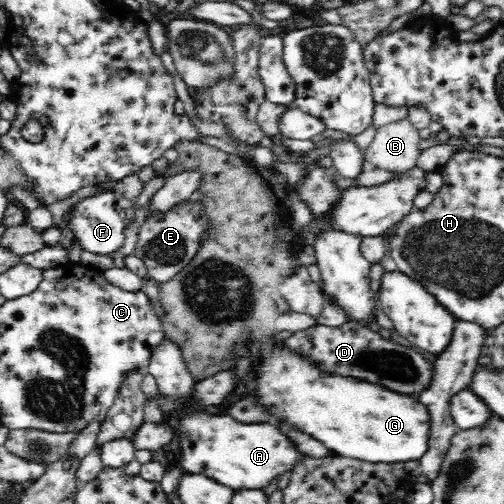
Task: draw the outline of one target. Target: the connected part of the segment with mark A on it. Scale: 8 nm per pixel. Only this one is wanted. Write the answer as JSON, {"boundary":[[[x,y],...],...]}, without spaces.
{"boundary":[[[194,414],[180,422],[180,464],[186,472],[203,474],[236,490],[264,490],[291,472],[305,455],[272,421],[240,424],[228,416]]]}

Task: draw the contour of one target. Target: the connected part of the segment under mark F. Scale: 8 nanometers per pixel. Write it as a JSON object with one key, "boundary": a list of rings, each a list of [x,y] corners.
{"boundary":[[[113,190],[103,191],[99,195],[87,197],[75,205],[69,227],[81,242],[82,249],[97,255],[108,255],[124,244],[124,230],[134,218],[134,202],[126,200]]]}

